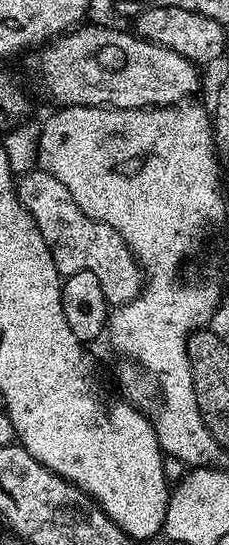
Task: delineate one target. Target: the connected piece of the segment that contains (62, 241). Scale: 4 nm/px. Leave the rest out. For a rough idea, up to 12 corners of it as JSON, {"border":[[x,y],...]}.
{"border":[[41,170],[16,191],[65,278],[92,270],[111,306],[144,273],[112,226]]}

